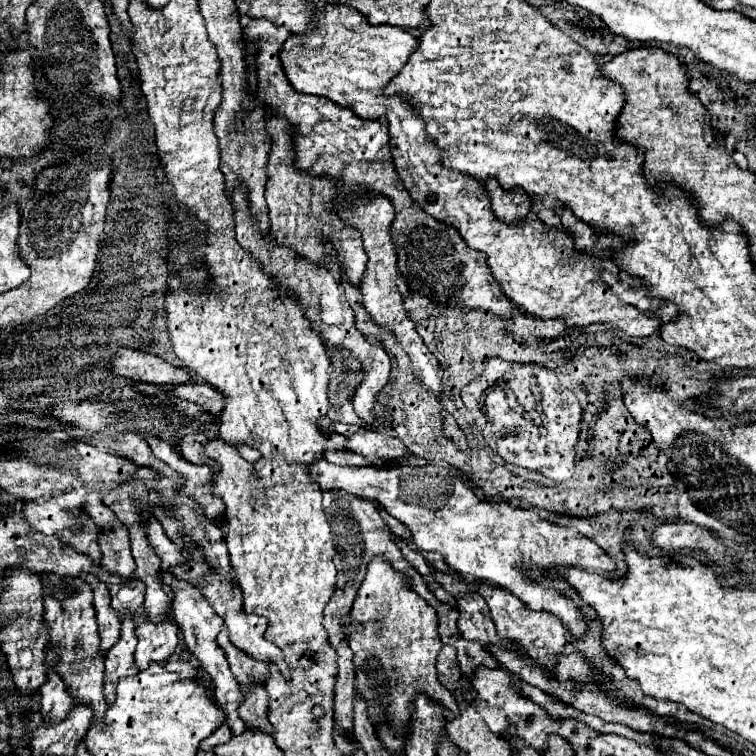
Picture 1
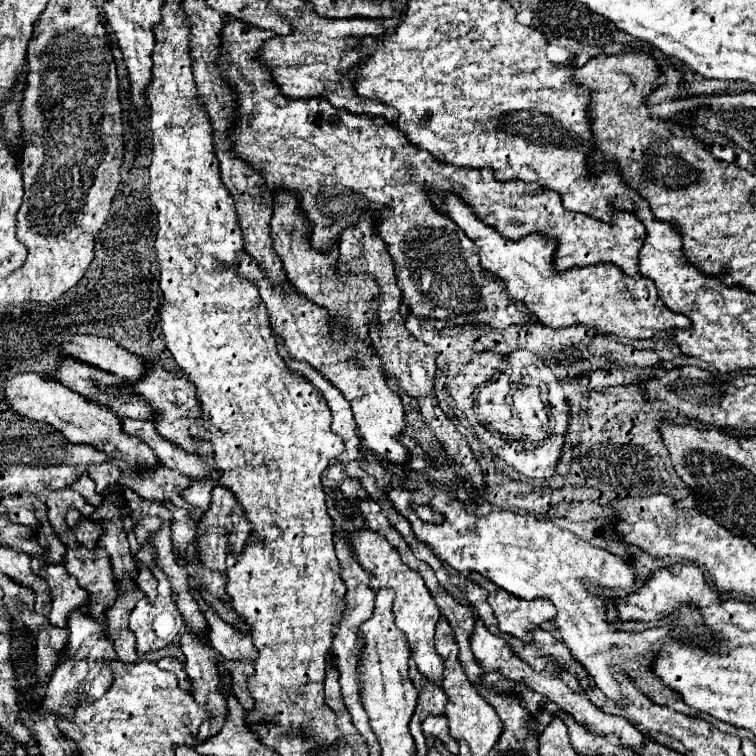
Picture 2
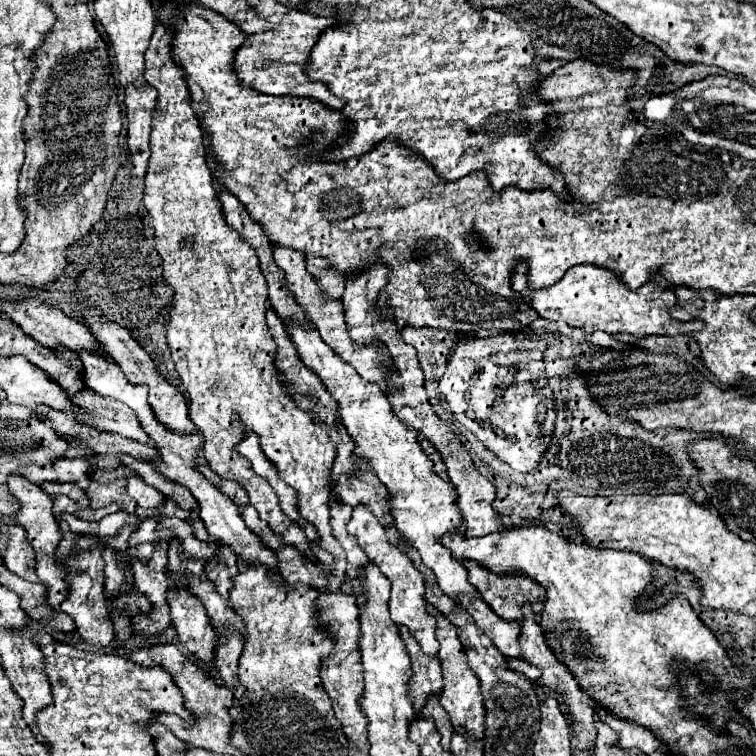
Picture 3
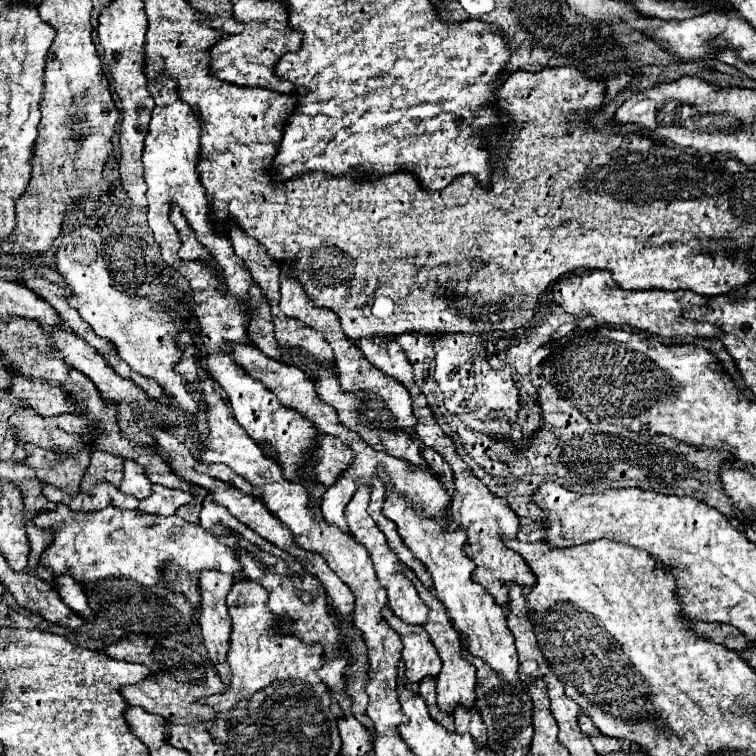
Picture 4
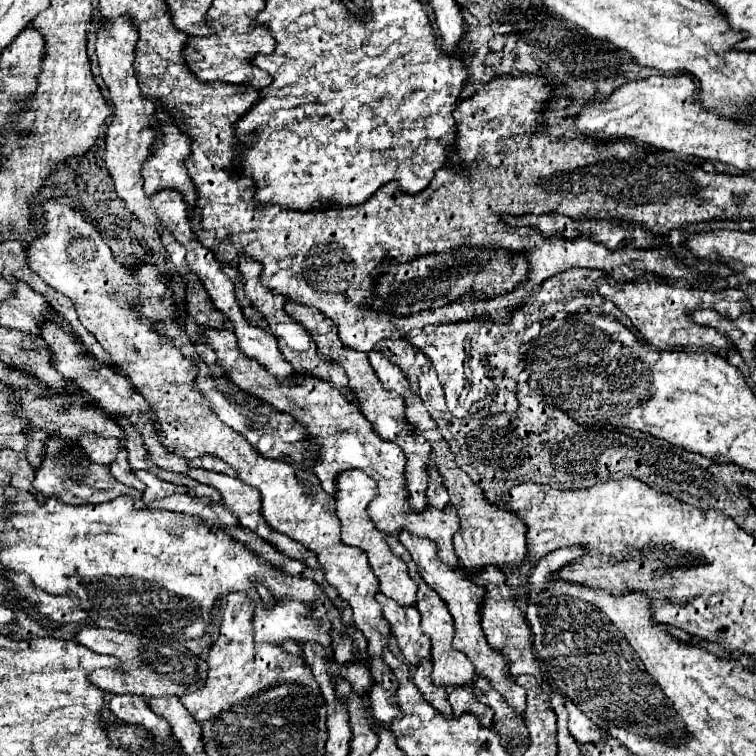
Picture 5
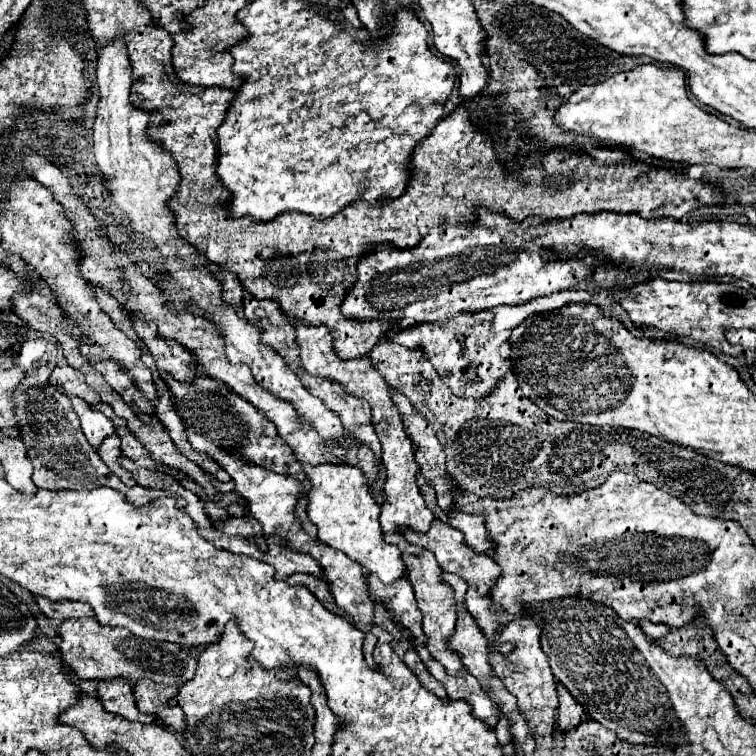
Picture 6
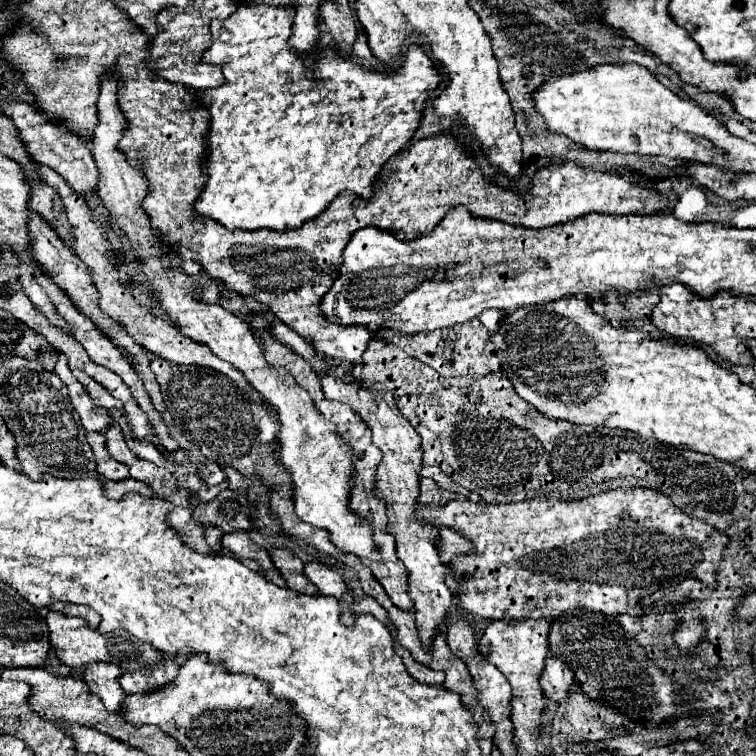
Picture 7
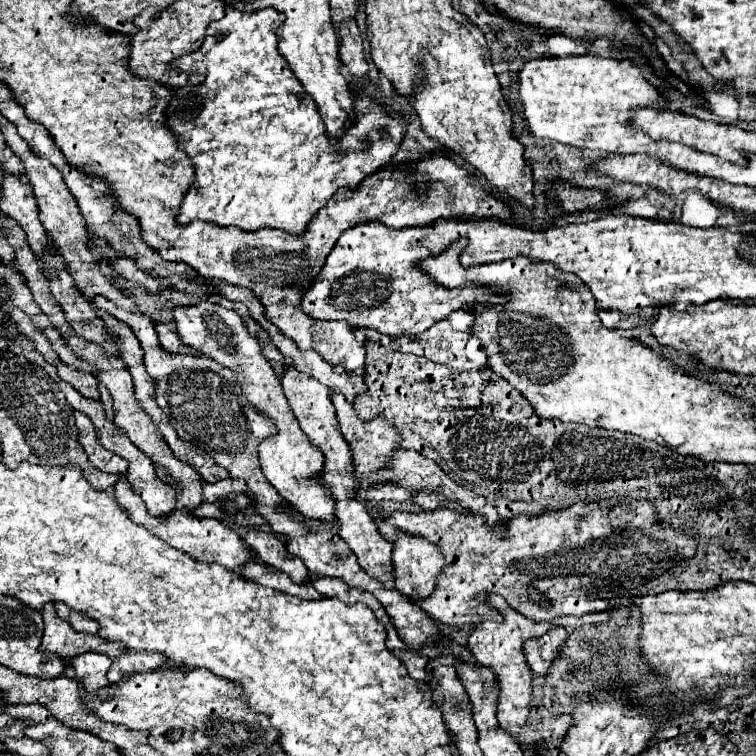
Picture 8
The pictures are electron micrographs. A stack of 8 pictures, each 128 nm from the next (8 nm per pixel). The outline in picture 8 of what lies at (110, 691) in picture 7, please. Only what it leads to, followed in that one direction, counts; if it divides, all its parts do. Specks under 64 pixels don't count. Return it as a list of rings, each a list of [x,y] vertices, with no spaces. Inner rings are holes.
[[[84,652],[84,656],[76,656],[76,660],[70,660],[70,664],[76,668],[76,676],[86,692],[98,692],[100,688],[108,686],[106,672],[112,664],[108,656],[100,656],[96,652]]]

